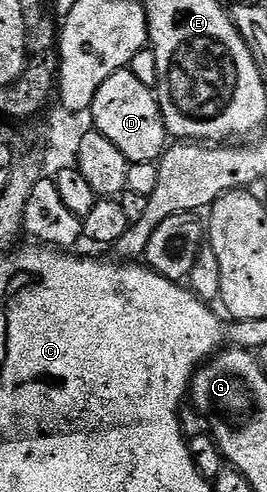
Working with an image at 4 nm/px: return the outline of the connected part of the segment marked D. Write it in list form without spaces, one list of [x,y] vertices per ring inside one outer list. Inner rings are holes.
[[[131,69],[117,70],[98,92],[92,101],[90,117],[95,133],[106,136],[122,156],[126,156],[129,164],[133,162],[159,163],[170,142],[170,135],[166,124],[162,120],[160,105],[156,99],[153,87],[142,84],[138,76],[132,74]]]

